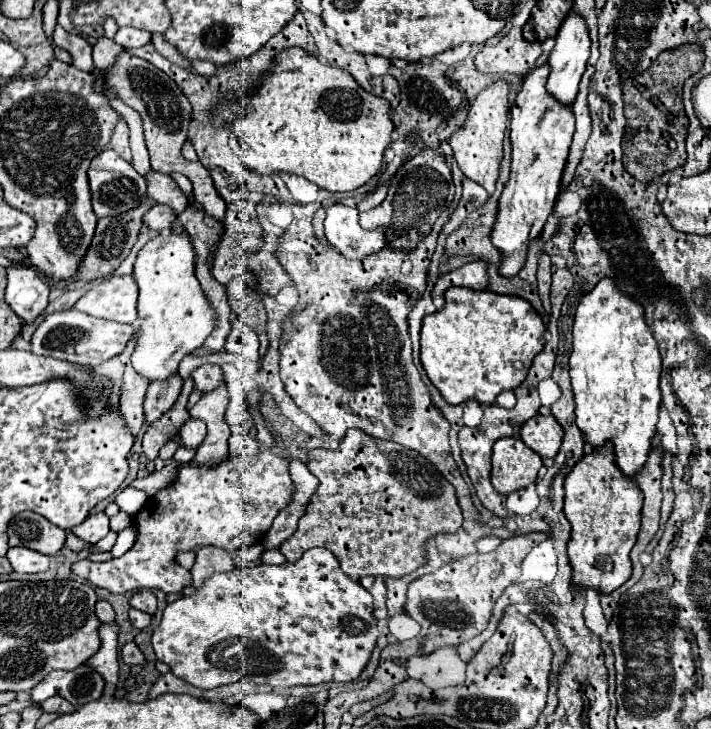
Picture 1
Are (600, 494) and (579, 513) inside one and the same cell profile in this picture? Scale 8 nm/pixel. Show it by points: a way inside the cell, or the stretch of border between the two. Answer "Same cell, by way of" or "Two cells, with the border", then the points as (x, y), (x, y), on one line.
Same cell, by way of (587, 502)

